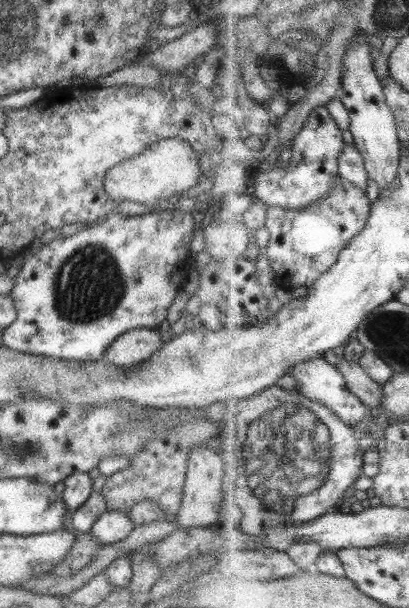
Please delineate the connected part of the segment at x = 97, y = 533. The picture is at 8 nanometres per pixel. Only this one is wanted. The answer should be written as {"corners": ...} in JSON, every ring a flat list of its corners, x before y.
{"corners":[[104,511,94,521,89,533,100,544,112,544,128,536,134,526,127,514,116,511]]}

